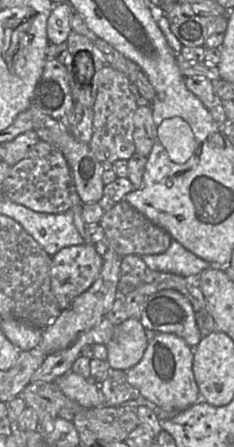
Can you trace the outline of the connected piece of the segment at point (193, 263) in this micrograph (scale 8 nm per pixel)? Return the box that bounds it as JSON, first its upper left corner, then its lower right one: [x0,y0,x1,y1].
[140,239,212,277]

